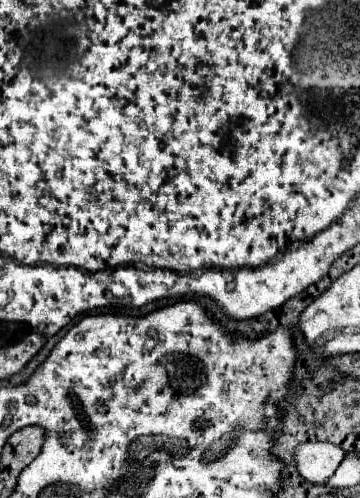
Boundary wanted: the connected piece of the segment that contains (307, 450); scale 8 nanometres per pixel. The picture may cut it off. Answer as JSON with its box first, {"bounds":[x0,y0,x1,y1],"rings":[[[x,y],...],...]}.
{"bounds":[294,442,344,482],"rings":[[[306,442],[294,448],[298,474],[308,482],[322,482],[336,472],[344,460],[344,450],[330,442]]]}

